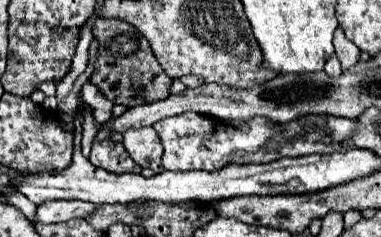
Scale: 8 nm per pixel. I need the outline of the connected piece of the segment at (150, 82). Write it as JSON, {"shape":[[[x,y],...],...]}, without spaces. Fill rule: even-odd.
{"shape":[[[97,19],[93,25],[93,35],[99,39],[101,47],[95,65],[95,75],[91,81],[107,95],[107,99],[111,99],[115,105],[135,107],[143,103],[161,101],[171,95],[173,79],[165,75],[153,55],[153,49],[149,47],[149,41],[135,27],[129,27],[129,23],[121,19]],[[137,83],[145,87],[145,95],[133,91]]]}

